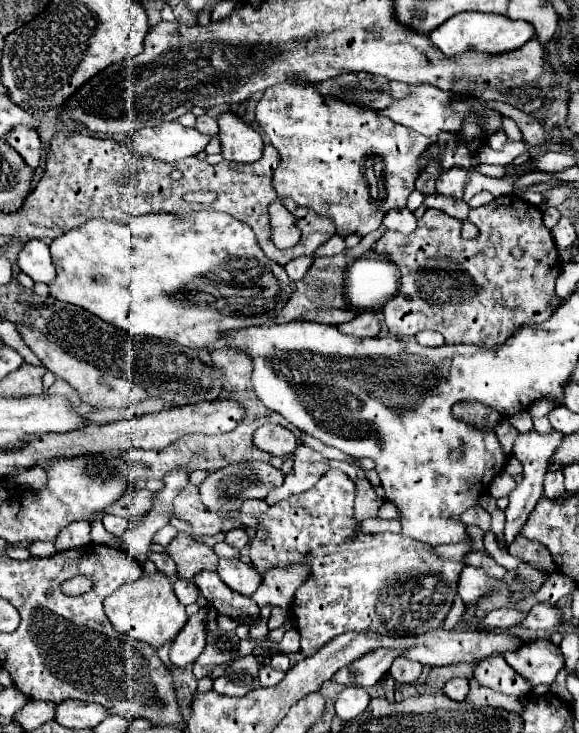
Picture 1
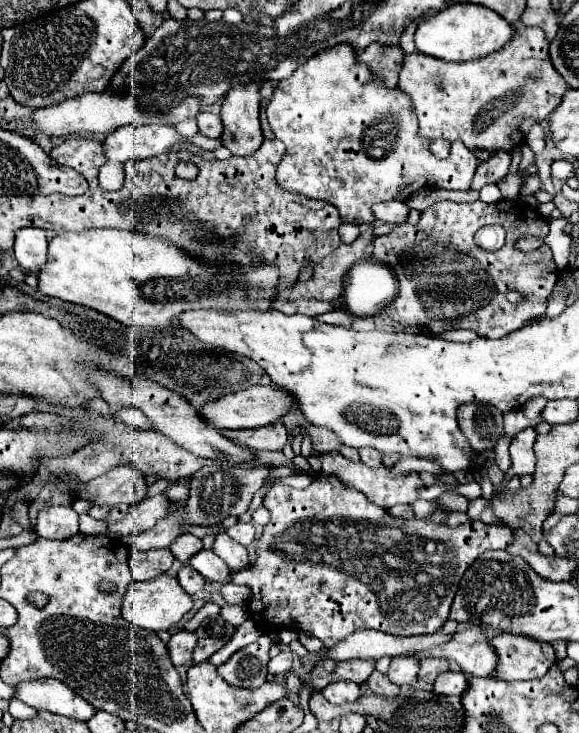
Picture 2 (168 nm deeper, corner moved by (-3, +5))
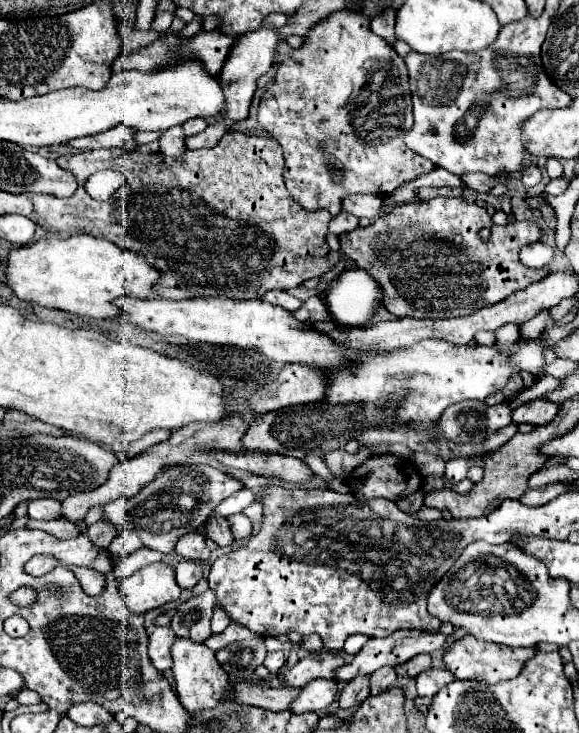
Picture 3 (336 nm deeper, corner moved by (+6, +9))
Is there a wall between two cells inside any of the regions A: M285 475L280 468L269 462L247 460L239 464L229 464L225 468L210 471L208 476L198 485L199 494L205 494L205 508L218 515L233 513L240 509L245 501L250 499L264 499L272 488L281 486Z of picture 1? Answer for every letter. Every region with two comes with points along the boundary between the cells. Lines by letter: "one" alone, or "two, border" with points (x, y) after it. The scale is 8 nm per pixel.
A: one

